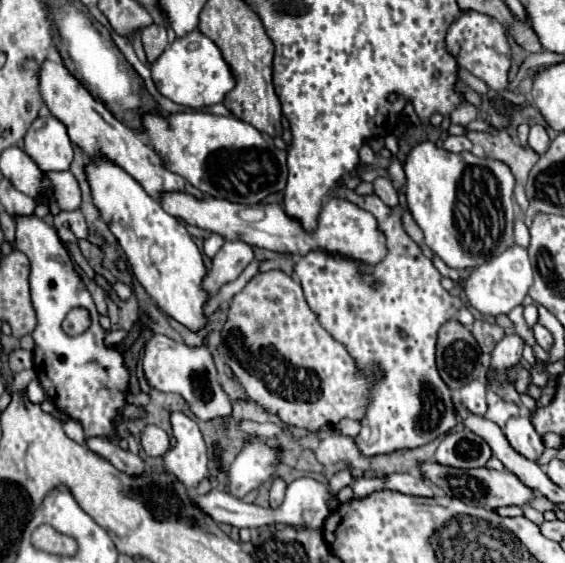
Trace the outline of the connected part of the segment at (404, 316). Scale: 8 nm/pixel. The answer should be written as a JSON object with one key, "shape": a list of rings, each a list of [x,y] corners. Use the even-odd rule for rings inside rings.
{"shape":[[[337,182],[329,190],[329,198],[347,200],[367,212],[371,212],[377,218],[379,230],[385,236],[387,244],[387,256],[377,262],[375,266],[367,266],[359,260],[347,258],[347,256],[335,256],[329,254],[323,248],[317,248],[297,260],[295,272],[301,280],[305,298],[311,306],[311,310],[319,316],[319,322],[337,338],[347,352],[355,358],[361,374],[371,372],[371,362],[379,362],[385,368],[385,378],[373,388],[373,402],[369,404],[369,410],[365,418],[361,420],[361,434],[357,436],[359,448],[363,454],[389,454],[399,448],[417,448],[423,446],[437,436],[445,436],[455,424],[457,414],[453,414],[453,402],[449,388],[445,382],[441,382],[441,376],[435,366],[435,340],[437,330],[455,316],[455,312],[463,306],[463,302],[457,296],[451,296],[441,286],[441,274],[431,264],[427,256],[423,256],[421,248],[407,236],[407,232],[401,226],[401,208],[389,210],[377,196],[359,196],[355,190],[343,186]]]}

